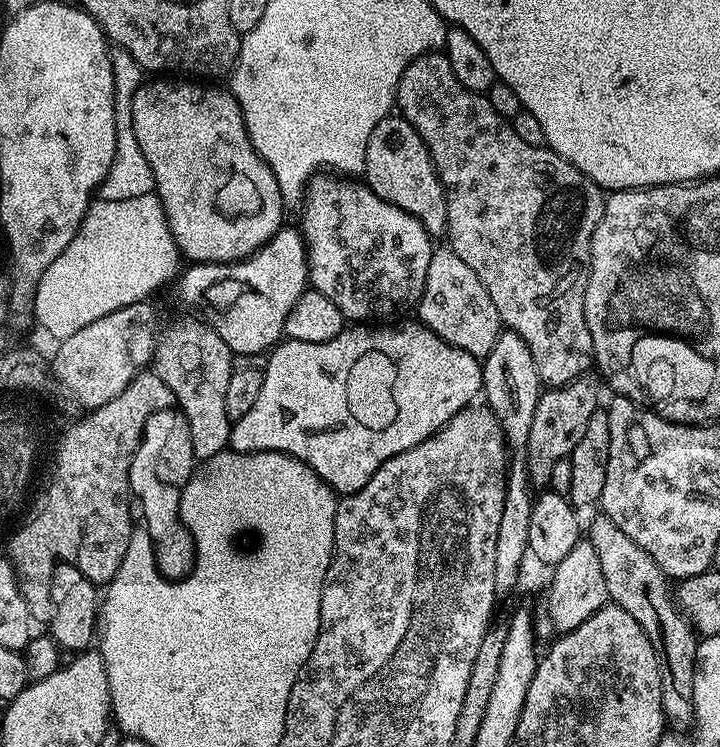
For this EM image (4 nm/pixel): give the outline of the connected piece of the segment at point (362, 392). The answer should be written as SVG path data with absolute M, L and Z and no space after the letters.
M415 319L412 320L406 321L405 324L384 322L379 326L348 326L337 336L330 338L330 342L303 344L297 340L288 340L277 344L275 348L271 349L270 355L267 357L267 359L269 358L268 365L263 365L262 391L258 393L258 398L254 401L250 414L246 414L241 420L233 423L230 441L231 451L262 452L267 450L285 452L288 456L298 458L306 466L310 466L310 470L314 470L314 474L321 476L331 486L332 491L337 494L362 490L362 486L366 486L366 482L370 482L370 478L376 473L378 466L382 466L382 462L394 458L394 454L402 454L406 450L418 446L418 442L422 442L433 436L435 432L439 432L445 424L450 422L450 418L454 418L454 414L458 414L463 408L469 407L475 401L472 399L481 395L484 386L484 370L477 357L466 354L466 350L458 350L458 346L450 346L450 342L438 338L438 334L431 332L427 326Z

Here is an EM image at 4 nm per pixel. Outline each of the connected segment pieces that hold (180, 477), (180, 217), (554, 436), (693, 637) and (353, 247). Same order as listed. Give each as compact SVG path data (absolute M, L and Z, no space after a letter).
M173 406L166 410L158 410L146 418L146 426L142 430L140 445L136 448L134 458L130 462L130 490L138 512L144 515L143 527L150 534L156 549L156 566L160 575L166 580L182 580L189 576L196 565L196 544L180 520L180 489L192 479L198 461L194 454L194 442L190 442L190 422L186 422L184 413Z
M188 78L149 79L147 82L142 83L140 89L134 94L133 128L138 146L142 148L146 161L149 162L153 171L154 182L156 183L155 193L162 202L164 213L166 214L166 222L170 226L170 234L174 238L176 245L180 247L181 257L188 259L189 256L189 261L201 264L231 264L235 261L246 259L247 256L251 256L254 252L259 252L261 246L268 243L271 236L285 223L284 211L286 211L286 205L284 199L280 197L278 182L274 178L270 166L266 166L266 162L256 153L254 146L250 142L238 102L232 96L231 91L224 89L223 92L220 88L212 87L216 86L205 86L203 83L193 82Z
M585 374L571 380L569 384L563 384L561 388L548 386L541 391L538 406L534 406L534 422L530 422L530 438L524 451L524 461L528 463L528 482L533 489L544 490L549 487L554 466L559 460L571 456L574 446L578 446L590 423L590 417L601 407L601 385L593 376Z
M596 514L592 521L587 521L586 538L594 546L602 565L602 574L606 578L606 590L609 601L617 604L650 638L660 657L660 673L662 674L662 706L664 719L669 725L677 724L677 729L695 721L694 714L694 674L696 673L696 646L698 633L680 611L674 599L674 588L664 571L638 546L610 522L603 514Z
M352 178L320 179L313 179L304 189L304 199L299 209L298 227L308 248L311 287L326 294L326 298L342 310L348 322L380 322L395 317L392 316L395 312L415 309L426 286L426 270L430 270L430 258L434 251L433 237L428 235L418 218L378 198L378 194L374 194L367 184Z

